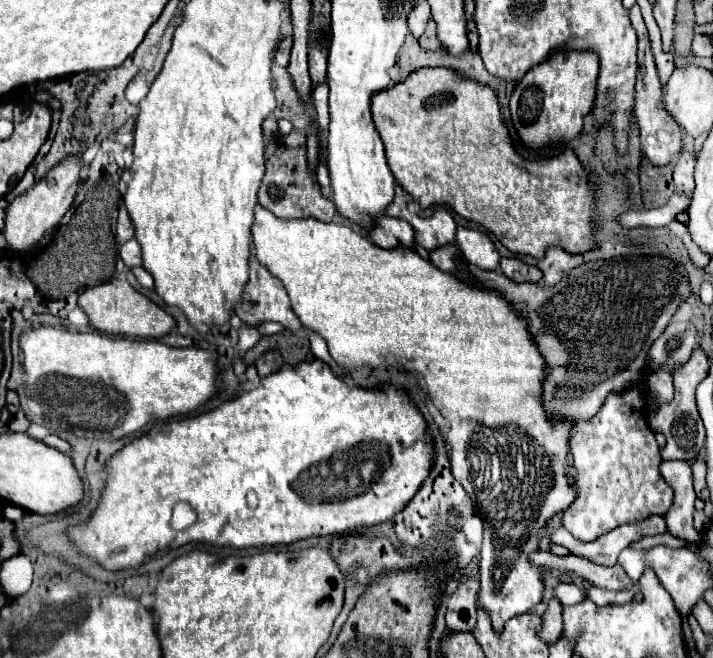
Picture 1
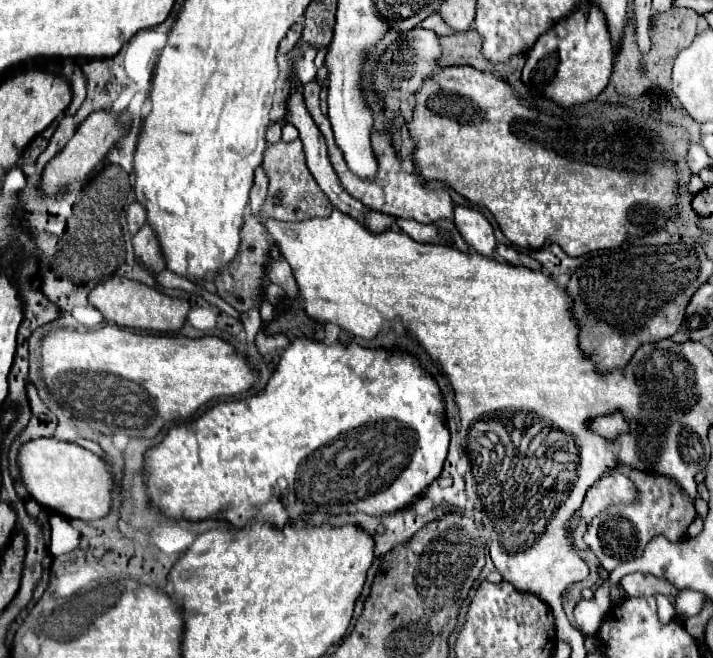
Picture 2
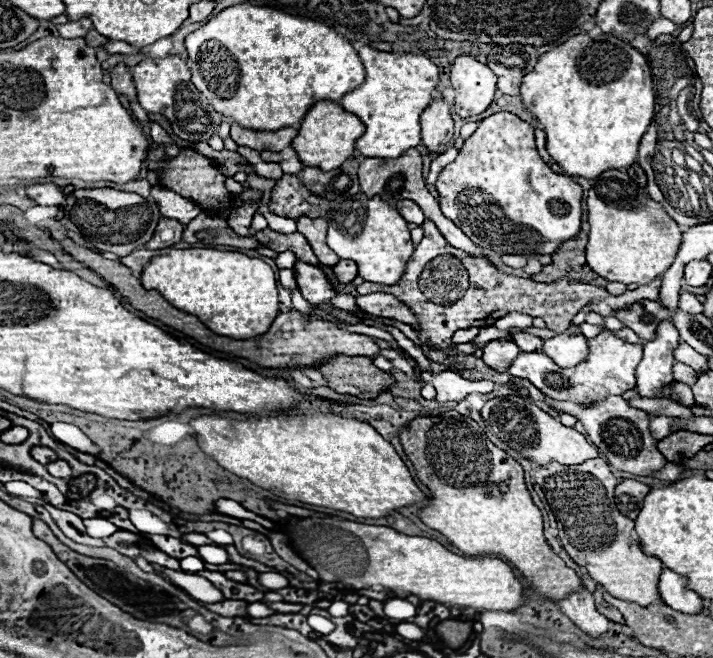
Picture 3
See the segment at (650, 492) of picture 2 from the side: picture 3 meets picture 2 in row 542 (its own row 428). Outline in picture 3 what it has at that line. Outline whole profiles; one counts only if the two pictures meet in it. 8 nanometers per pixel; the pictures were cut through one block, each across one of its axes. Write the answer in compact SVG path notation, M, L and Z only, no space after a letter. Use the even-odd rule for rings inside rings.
M622 396L600 398L600 402L590 402L588 406L576 402L562 402L560 410L574 414L584 424L598 452L606 456L608 462L618 470L632 472L638 476L650 476L666 464L664 456L656 448L656 440L648 432L648 414L644 410L630 408Z

